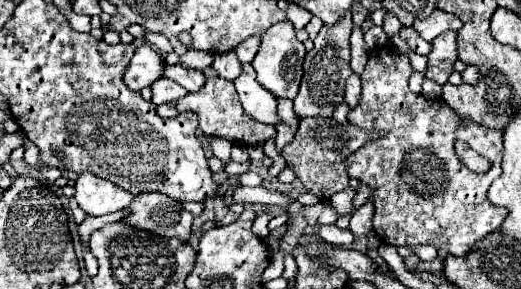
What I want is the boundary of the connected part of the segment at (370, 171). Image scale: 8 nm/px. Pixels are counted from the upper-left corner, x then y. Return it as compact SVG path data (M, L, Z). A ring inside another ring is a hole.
M383 47L369 55L365 71L361 73L361 81L363 81L361 103L349 111L347 119L351 125L363 131L387 131L387 133L365 143L359 151L351 153L347 159L347 173L351 177L357 177L361 183L369 185L375 191L373 229L381 237L383 243L405 245L411 249L419 245L433 245L439 251L461 257L461 255L467 255L477 241L497 231L501 223L505 221L505 209L495 207L487 199L489 185L501 175L503 133L489 131L485 127L475 127L475 123L461 125L455 111L449 109L441 99L429 101L423 95L415 95L407 85L407 79L411 73L413 69L411 69L409 57L397 49ZM455 139L463 139L473 151L489 159L491 169L487 173L471 171L457 157L455 145L453 145Z

